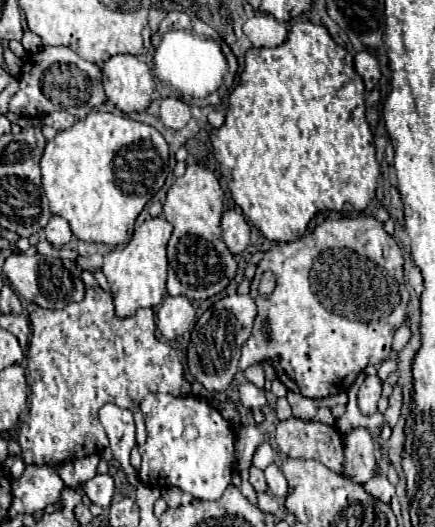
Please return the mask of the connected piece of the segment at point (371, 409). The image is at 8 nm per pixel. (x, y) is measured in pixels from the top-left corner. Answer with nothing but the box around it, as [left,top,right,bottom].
[357,374,381,416]

